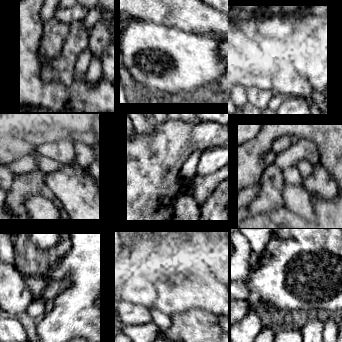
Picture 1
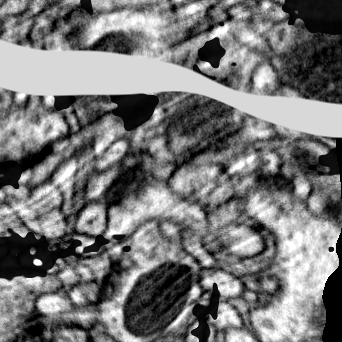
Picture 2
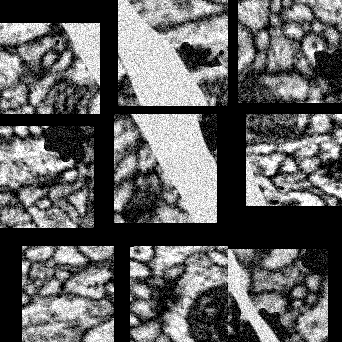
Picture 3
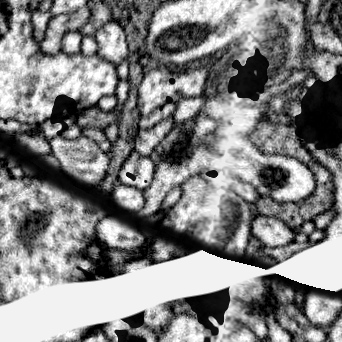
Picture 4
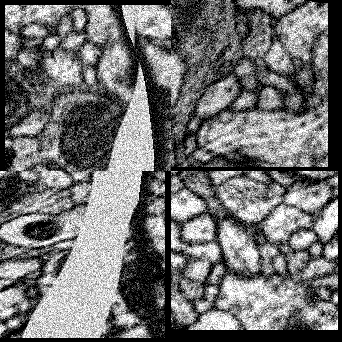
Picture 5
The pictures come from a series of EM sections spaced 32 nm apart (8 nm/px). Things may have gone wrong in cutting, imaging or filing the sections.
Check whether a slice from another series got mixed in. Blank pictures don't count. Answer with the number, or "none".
none

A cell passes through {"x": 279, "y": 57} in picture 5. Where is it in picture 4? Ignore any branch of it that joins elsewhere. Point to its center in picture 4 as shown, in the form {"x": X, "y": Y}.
{"x": 71, "y": 0}

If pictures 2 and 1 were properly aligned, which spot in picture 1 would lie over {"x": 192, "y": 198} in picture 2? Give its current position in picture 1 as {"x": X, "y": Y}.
{"x": 3, "y": 162}

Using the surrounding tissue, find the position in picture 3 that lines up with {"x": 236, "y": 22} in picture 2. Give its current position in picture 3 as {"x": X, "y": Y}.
{"x": 289, "y": 41}

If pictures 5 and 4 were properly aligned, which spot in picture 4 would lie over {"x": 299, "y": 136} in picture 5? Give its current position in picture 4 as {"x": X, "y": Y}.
{"x": 45, "y": 72}

